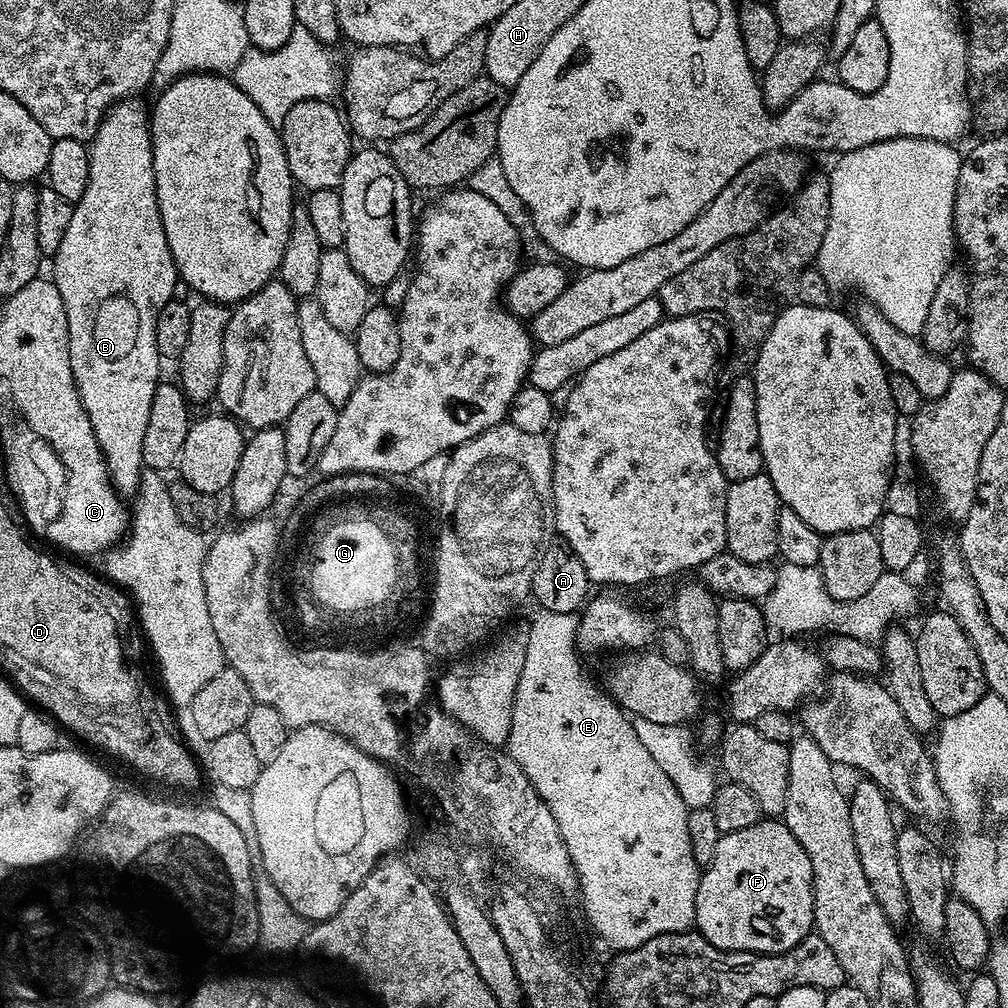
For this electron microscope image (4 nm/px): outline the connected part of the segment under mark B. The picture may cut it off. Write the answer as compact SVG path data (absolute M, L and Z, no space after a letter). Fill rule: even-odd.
M129 98L113 104L92 137L88 150L90 178L86 182L86 194L75 201L70 226L66 226L51 272L66 310L70 370L74 374L76 389L98 438L112 485L124 498L135 497L140 490L140 474L144 468L142 438L146 435L146 422L150 418L150 402L154 402L156 385L162 380L162 357L154 342L154 322L158 310L173 299L175 292L172 291L178 285L176 263L166 242L166 230L162 230L156 201L150 112L138 101Z

